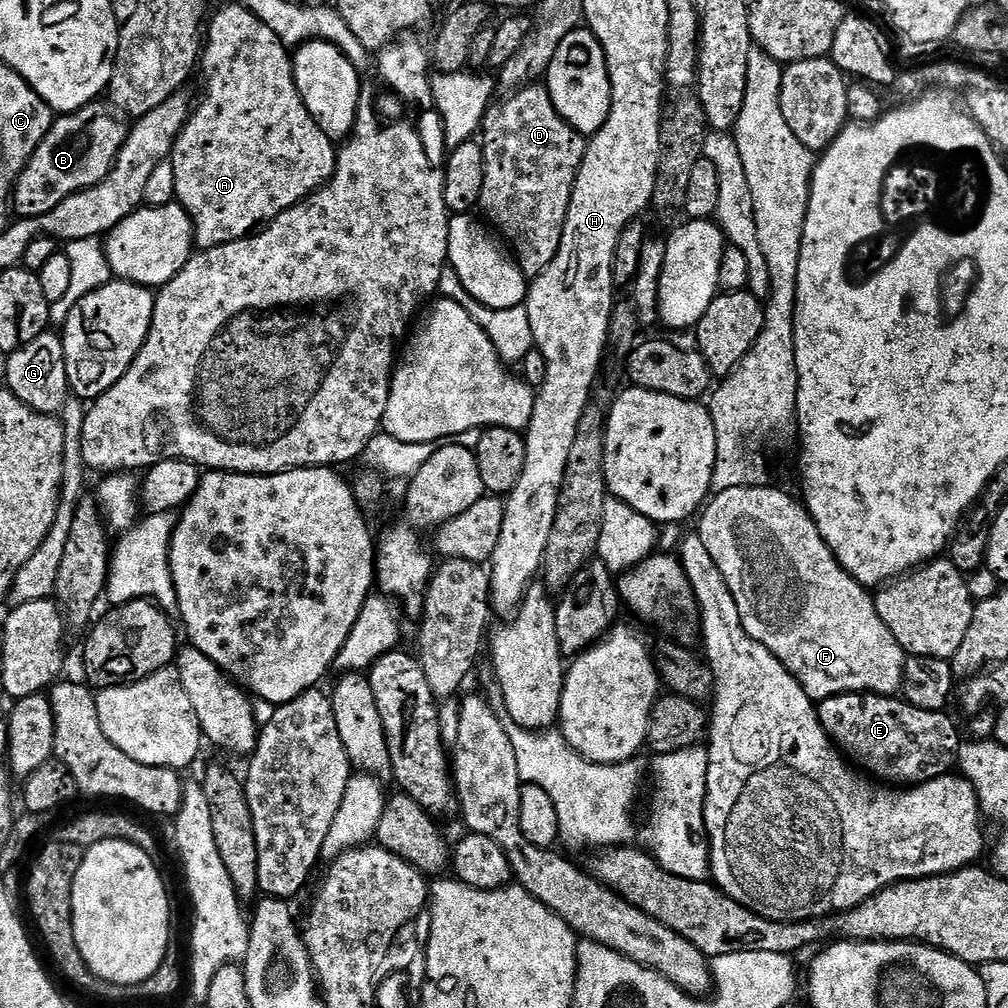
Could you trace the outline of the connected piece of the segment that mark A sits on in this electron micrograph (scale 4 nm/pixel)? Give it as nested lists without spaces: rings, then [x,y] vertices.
[[[232,2],[229,8],[224,8],[221,12],[213,14],[212,21],[208,24],[208,37],[204,36],[202,40],[202,55],[199,57],[198,68],[200,72],[204,71],[204,97],[201,98],[197,108],[195,105],[191,109],[184,129],[178,134],[175,144],[172,146],[170,165],[172,164],[172,188],[176,191],[175,203],[179,204],[184,213],[192,220],[195,247],[207,250],[253,235],[261,226],[275,220],[280,213],[285,212],[288,208],[293,208],[301,200],[308,199],[317,188],[323,188],[336,168],[337,149],[334,147],[333,141],[329,140],[323,130],[317,127],[312,120],[312,116],[306,110],[298,94],[296,83],[292,77],[289,49],[281,44],[280,40],[272,35],[272,31],[258,22],[239,2]]]

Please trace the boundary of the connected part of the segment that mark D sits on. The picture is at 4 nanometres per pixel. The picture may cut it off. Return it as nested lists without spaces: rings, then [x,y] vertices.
[[[525,86],[513,91],[509,100],[496,105],[493,103],[484,114],[484,177],[478,205],[478,212],[481,212],[479,215],[497,233],[500,231],[504,235],[505,245],[508,243],[512,247],[511,255],[515,259],[516,267],[526,278],[540,276],[554,254],[558,254],[572,183],[576,180],[576,169],[580,166],[580,157],[584,155],[585,149],[581,137],[553,111],[545,89],[532,87],[536,86]]]

